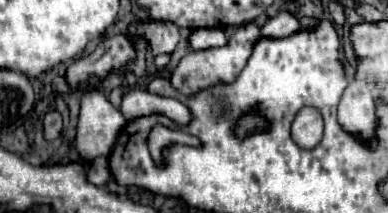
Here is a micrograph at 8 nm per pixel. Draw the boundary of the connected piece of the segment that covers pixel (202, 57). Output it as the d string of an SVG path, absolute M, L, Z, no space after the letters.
M243 24L239 26L227 40L225 46L219 46L219 48L209 48L209 50L201 50L201 52L195 52L191 50L189 54L185 54L181 58L181 62L177 64L177 68L173 70L173 76L171 76L171 84L181 92L181 94L195 94L199 92L201 88L207 88L211 84L217 84L217 82L233 82L237 78L237 74L243 70L243 66L247 64L247 58L251 54L251 48L253 44L259 40L261 32L255 24Z

